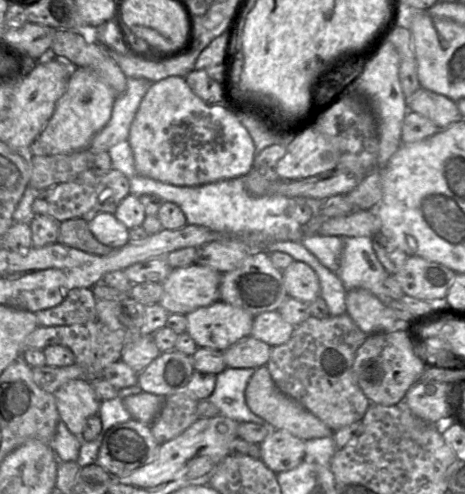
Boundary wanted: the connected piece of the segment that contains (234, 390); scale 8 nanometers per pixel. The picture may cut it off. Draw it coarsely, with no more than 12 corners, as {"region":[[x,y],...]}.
{"region":[[226,368],[207,398],[219,415],[268,425],[246,405],[254,368]]}

